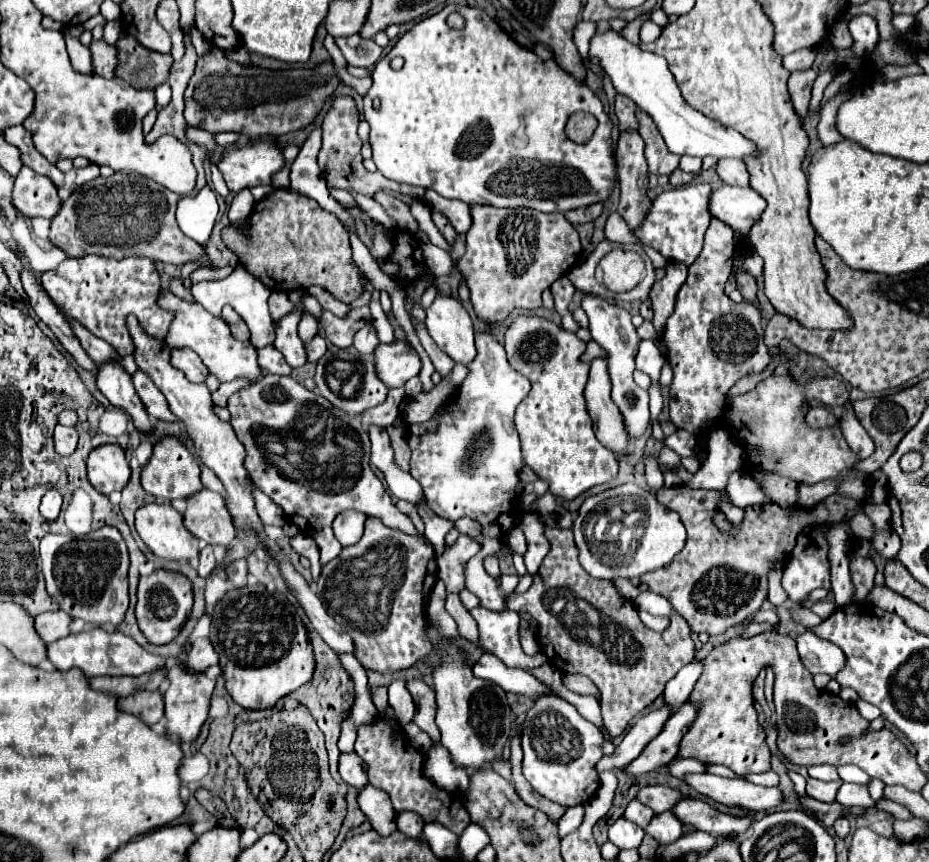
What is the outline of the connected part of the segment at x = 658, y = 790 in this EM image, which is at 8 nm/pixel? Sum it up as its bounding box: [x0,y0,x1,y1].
[638,785,686,813]

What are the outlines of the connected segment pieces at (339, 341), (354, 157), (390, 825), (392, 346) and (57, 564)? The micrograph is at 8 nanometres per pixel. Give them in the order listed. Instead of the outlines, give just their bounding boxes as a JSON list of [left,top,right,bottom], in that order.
[[318,307,372,349],[318,97,424,199],[358,785,396,835],[374,339,422,387],[40,531,130,627]]

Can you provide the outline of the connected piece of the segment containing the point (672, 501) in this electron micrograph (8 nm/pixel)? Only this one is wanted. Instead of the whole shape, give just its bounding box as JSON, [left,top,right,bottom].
[642,485,862,635]

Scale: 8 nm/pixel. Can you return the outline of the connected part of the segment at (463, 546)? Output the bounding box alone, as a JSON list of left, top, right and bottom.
[436,535,480,593]

